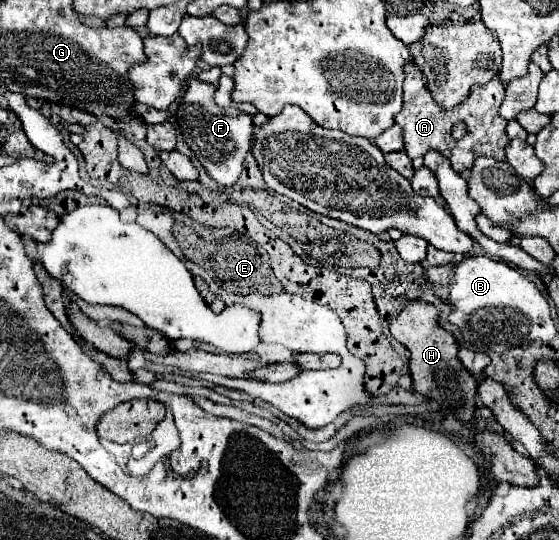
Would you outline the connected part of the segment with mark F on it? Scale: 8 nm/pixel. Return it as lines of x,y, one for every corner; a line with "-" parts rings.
191,78
187,82
187,92
185,92
185,96
183,96
181,104
179,104
179,110
177,110
177,124
179,124
179,130
181,130
187,146
193,150
197,160
207,168
209,176
213,180
217,180
221,186
229,188
241,176
243,160
251,152
251,146
253,146
253,128
255,126
253,126
253,118
247,112
241,112
237,108
221,108
221,106
217,106
215,100
213,100
215,90
217,90
215,84
205,84
201,80

